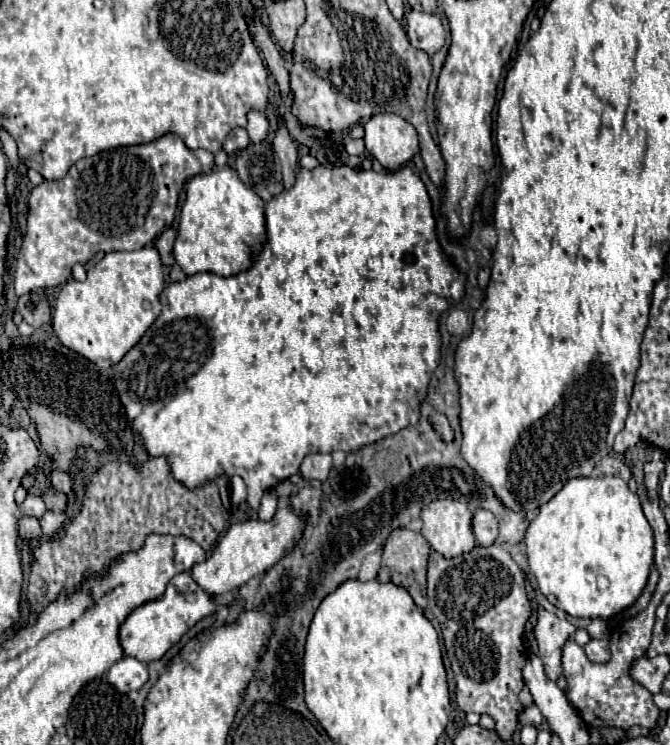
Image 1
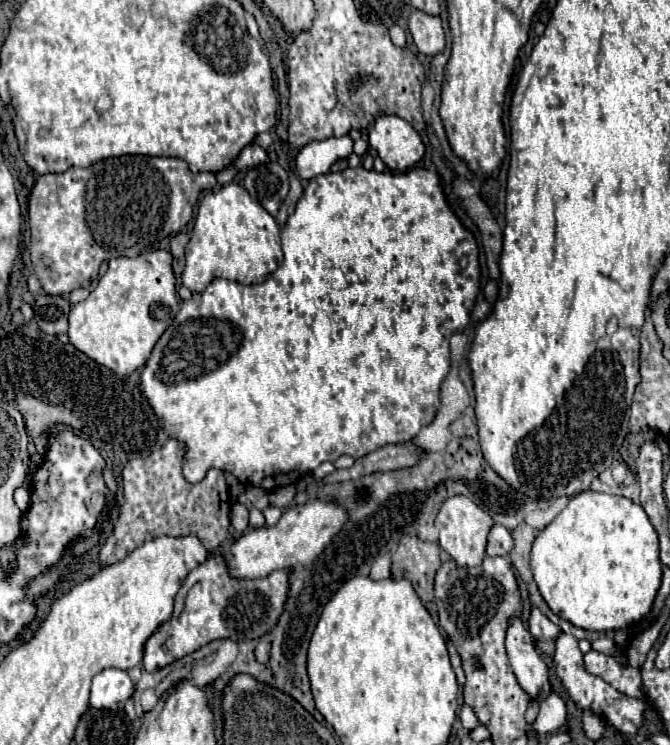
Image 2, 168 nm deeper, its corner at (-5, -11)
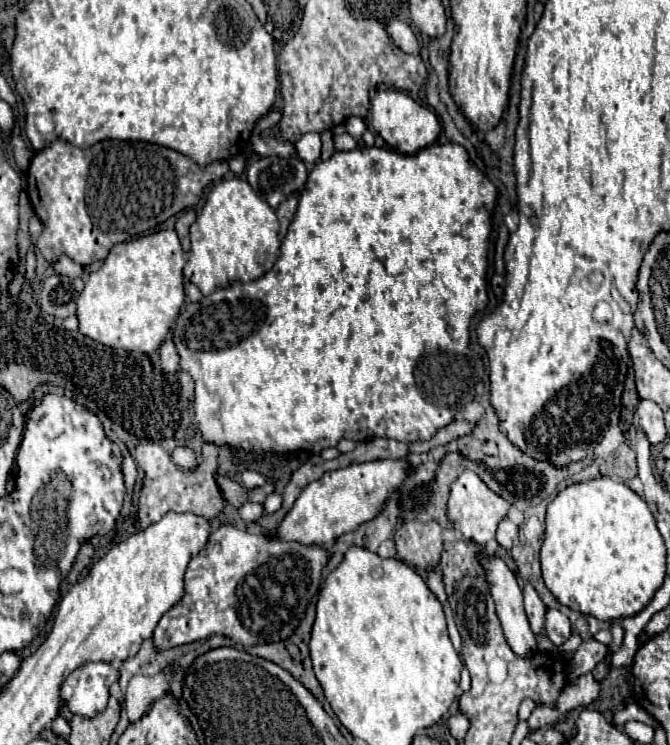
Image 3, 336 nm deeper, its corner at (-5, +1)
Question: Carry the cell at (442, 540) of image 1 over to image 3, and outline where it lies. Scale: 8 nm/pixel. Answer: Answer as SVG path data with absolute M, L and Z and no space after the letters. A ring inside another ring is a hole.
M464 470L454 480L454 484L450 486L450 498L448 498L448 506L446 506L446 516L454 524L456 532L460 532L464 536L464 540L484 546L494 538L496 526L506 516L508 508L510 508L510 504L504 498L490 492L490 488L472 470Z

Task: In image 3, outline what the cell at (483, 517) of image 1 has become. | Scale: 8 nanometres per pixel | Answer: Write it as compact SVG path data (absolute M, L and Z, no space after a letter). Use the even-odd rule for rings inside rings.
M504 518L500 524L498 524L498 530L496 530L496 540L502 548L510 550L514 544L518 544L518 526L512 524L508 518Z

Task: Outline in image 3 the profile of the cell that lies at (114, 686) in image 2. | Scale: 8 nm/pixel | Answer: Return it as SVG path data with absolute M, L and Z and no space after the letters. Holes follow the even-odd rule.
M90 662L90 664L78 668L78 670L72 672L72 674L68 676L68 680L62 684L64 708L70 710L72 714L80 714L80 716L92 718L96 712L102 712L104 706L108 704L110 686L112 686L114 682L118 682L118 678L120 678L120 670L112 668L108 662Z

